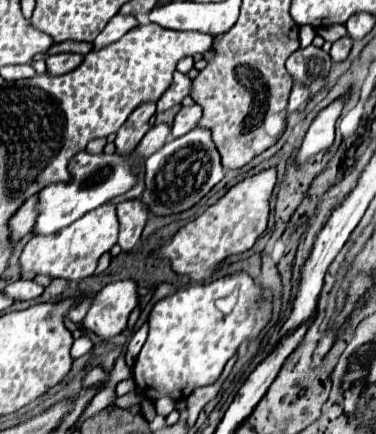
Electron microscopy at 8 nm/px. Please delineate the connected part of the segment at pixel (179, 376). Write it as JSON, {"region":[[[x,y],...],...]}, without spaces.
{"region":[[[246,272],[224,276],[202,286],[182,288],[158,300],[148,318],[148,340],[142,346],[142,352],[138,354],[132,370],[132,378],[136,382],[138,392],[152,402],[156,402],[162,396],[168,396],[174,402],[178,402],[186,400],[196,388],[214,384],[220,378],[224,364],[236,354],[240,344],[252,340],[262,332],[262,328],[270,320],[270,306],[270,292],[254,284],[254,280]]]}

